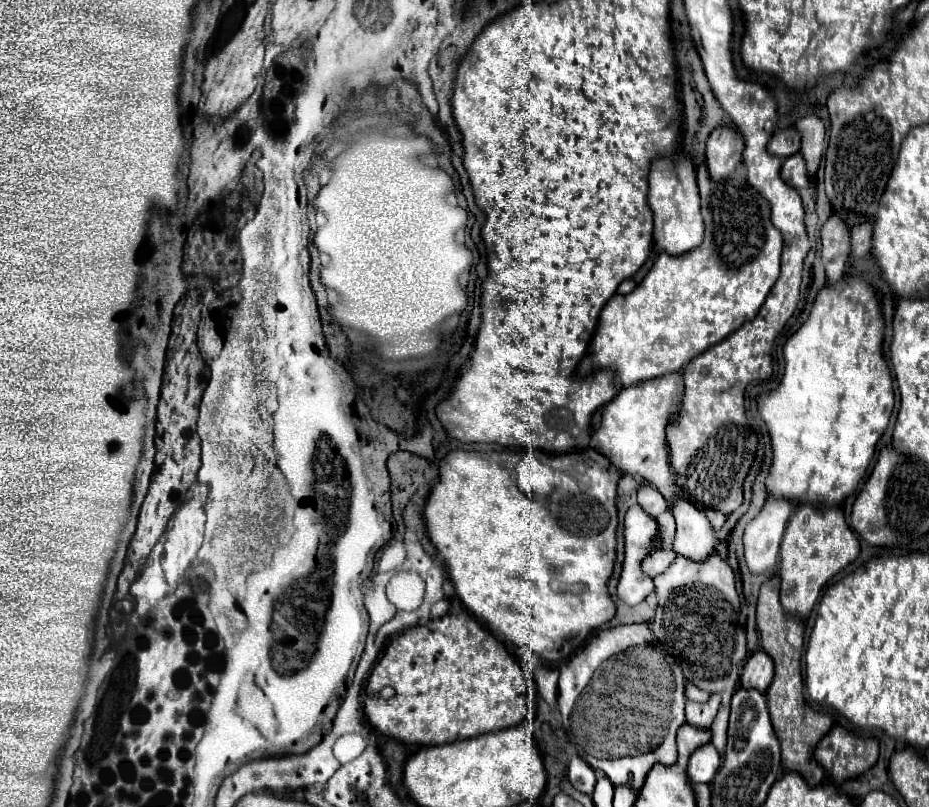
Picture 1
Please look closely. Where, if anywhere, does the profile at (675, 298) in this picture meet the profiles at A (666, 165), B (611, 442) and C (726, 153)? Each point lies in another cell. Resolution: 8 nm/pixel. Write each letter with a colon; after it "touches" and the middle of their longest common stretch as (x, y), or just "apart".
A: touches (702, 220)
B: touches (649, 378)
C: touches (711, 175)

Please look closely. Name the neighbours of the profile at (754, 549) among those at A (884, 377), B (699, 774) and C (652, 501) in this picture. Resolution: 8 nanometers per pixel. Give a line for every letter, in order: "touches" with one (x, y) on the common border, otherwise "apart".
A: touches (784, 498)
B: apart
C: apart

